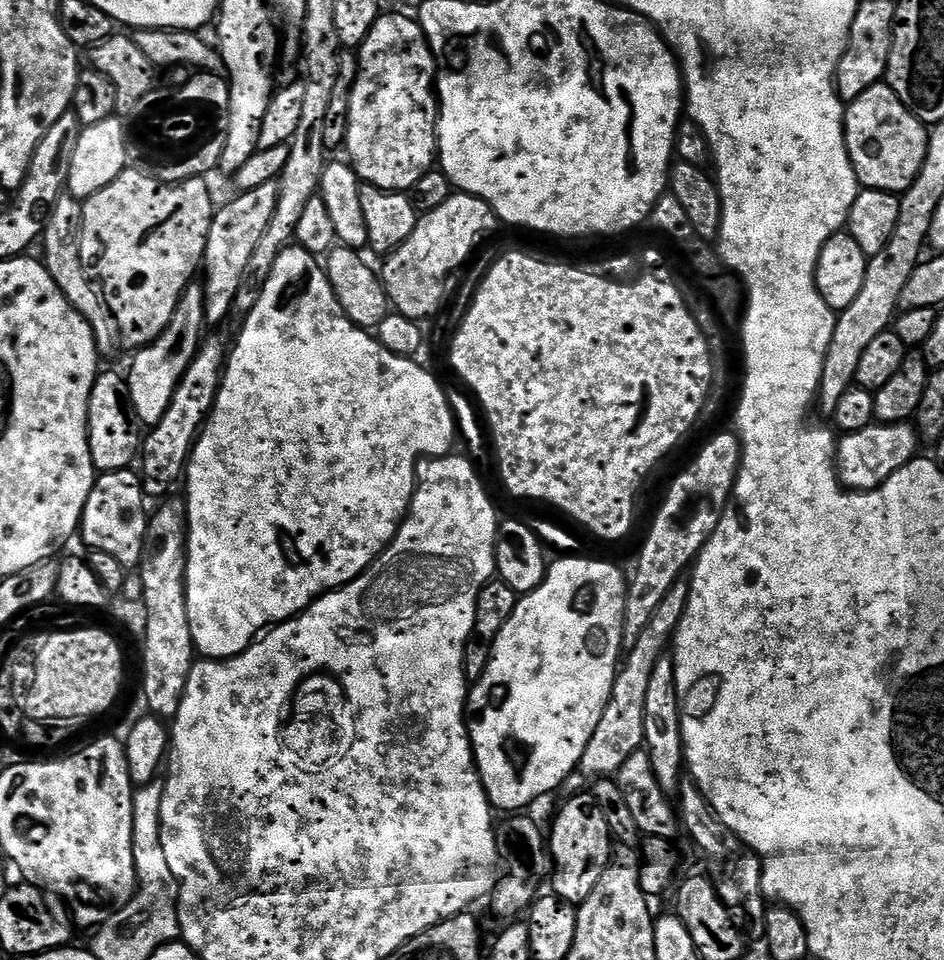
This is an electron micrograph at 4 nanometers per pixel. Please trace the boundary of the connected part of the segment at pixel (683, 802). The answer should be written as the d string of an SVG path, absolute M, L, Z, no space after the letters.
M681 779L678 799L680 799L680 804L678 800L678 812L682 817L683 827L696 839L696 844L700 847L705 862L708 863L706 875L718 890L729 914L740 927L741 932L749 937L763 937L764 917L768 914L769 905L766 903L766 897L762 890L764 866L760 857L742 842L742 838L735 836L716 817L715 812L708 805L708 799L704 797L695 780Z

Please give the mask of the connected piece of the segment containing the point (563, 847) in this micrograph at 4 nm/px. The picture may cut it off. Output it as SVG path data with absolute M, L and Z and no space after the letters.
M572 794L560 808L550 832L551 891L577 906L590 898L590 890L598 886L598 878L614 855L614 839L606 817L592 794Z

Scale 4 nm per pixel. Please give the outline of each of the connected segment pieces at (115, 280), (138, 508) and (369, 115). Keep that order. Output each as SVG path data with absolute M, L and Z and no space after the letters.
M125 170L113 176L98 194L83 201L84 213L80 223L82 259L94 276L96 271L98 284L100 279L102 299L108 305L119 339L133 344L133 349L139 350L145 344L154 343L162 330L166 330L182 294L193 283L195 276L192 275L201 271L214 215L208 182L201 178L183 180L180 184L163 184L147 172Z
M131 467L117 472L99 473L90 490L90 498L86 498L78 529L79 539L84 539L91 551L118 558L124 569L135 569L144 553L144 539L148 533L150 519L149 509L144 509L144 503L146 497L143 483Z
M392 12L382 14L374 22L370 34L358 49L356 81L350 94L348 133L344 139L347 159L357 176L366 184L373 184L387 192L407 193L422 178L433 171L438 160L438 97L436 77L438 60L433 56L428 39L420 29L419 19L399 16Z

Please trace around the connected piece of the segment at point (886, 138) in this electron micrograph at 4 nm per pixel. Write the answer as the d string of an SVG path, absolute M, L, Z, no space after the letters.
M881 82L847 105L844 141L856 176L865 189L902 194L918 178L918 170L922 170L928 128L900 101L887 82Z

